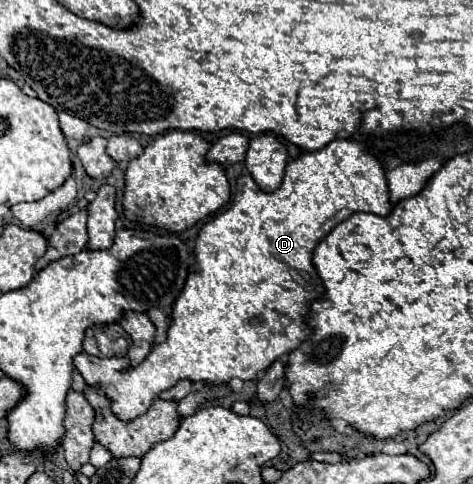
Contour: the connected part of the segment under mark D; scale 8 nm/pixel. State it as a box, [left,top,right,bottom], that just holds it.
[75,139,391,421]

